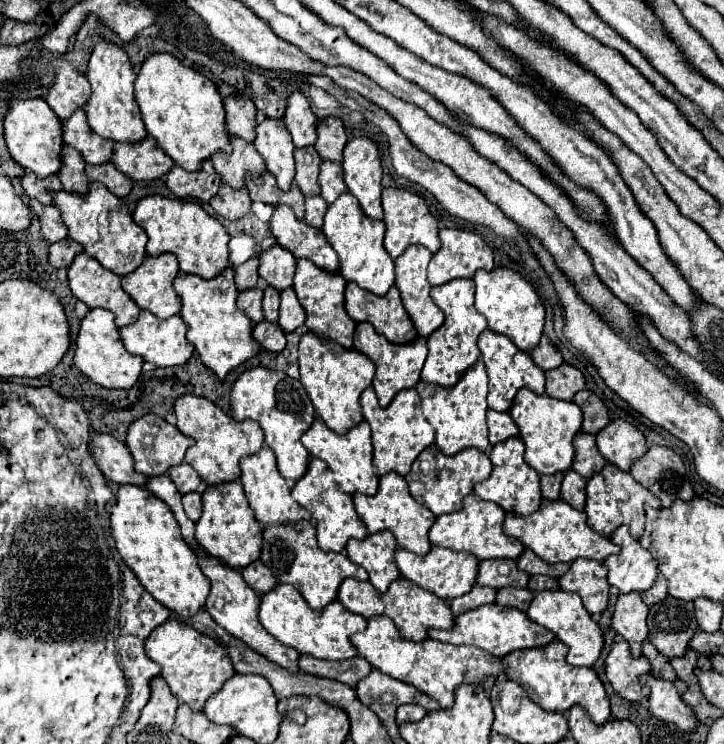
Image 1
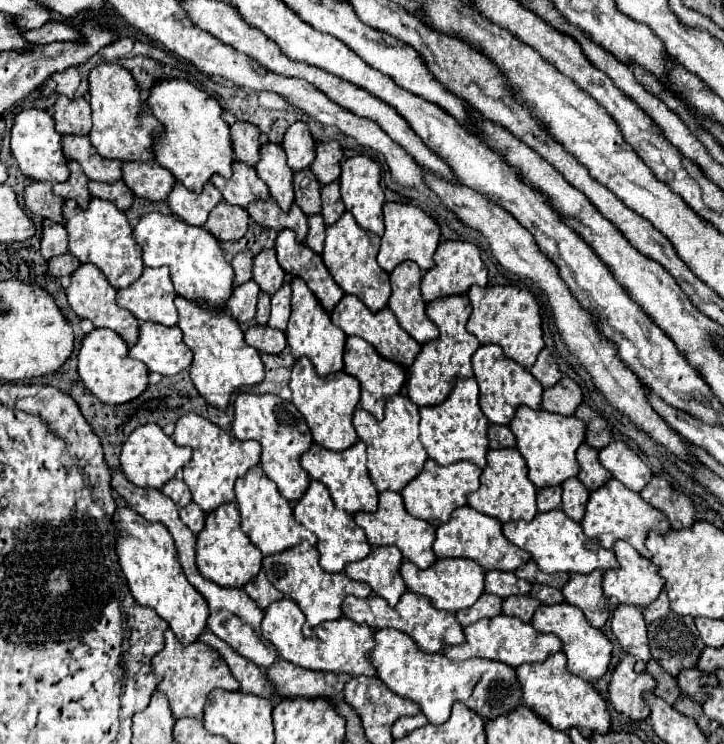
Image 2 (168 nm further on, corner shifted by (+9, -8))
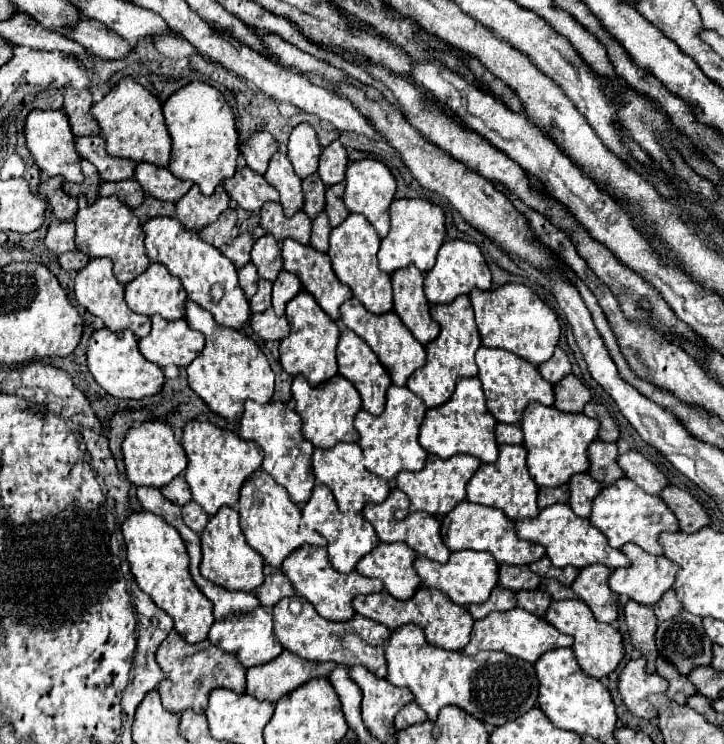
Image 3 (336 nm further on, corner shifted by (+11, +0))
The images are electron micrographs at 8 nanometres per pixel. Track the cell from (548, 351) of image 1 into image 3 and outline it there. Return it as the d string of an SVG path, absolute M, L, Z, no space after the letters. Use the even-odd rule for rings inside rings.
M556 347L556 351L554 351L552 359L550 359L550 361L546 361L544 365L540 365L540 367L538 367L538 371L542 373L542 377L544 377L546 381L550 381L552 385L556 385L560 379L564 379L566 375L570 375L570 373L572 373L572 367L570 367L568 355L566 355L560 347Z

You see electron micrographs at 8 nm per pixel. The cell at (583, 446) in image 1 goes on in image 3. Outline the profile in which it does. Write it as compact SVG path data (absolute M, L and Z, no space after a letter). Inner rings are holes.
M594 441L588 447L588 457L590 457L590 469L588 473L602 483L602 487L608 487L616 483L620 477L624 477L624 471L620 469L616 457L618 457L618 447L616 443L606 443L606 441Z

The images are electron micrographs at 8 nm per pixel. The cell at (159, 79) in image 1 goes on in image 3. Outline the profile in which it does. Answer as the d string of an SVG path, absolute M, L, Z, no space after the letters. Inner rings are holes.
M192 81L164 103L164 117L172 137L172 161L168 169L182 181L198 183L206 197L212 195L224 179L234 175L240 155L236 117L228 101L212 85Z

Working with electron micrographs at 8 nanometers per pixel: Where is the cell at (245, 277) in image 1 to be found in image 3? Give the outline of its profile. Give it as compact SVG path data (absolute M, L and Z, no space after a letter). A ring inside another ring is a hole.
M240 233L236 239L232 239L232 243L224 251L224 255L236 265L236 269L240 269L250 261L252 245L254 245L254 237L250 233Z

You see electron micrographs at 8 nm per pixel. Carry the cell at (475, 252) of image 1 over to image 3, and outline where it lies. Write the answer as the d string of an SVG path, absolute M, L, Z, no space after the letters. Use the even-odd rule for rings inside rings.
M446 241L438 253L438 261L434 269L426 273L426 281L424 281L426 299L434 305L452 303L456 297L468 295L472 289L490 291L490 287L492 287L492 275L484 255L474 243L466 243L466 241Z

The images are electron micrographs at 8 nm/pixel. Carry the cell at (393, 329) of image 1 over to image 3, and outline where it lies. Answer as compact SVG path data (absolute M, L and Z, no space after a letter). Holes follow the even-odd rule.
M356 297L348 299L344 305L342 305L342 323L352 329L356 335L360 335L368 347L376 353L378 361L386 367L392 383L396 385L406 385L406 379L418 369L424 365L426 361L426 351L424 351L424 345L420 345L414 335L408 331L408 327L400 321L400 317L390 311L390 313L384 313L384 315L374 315L370 313Z

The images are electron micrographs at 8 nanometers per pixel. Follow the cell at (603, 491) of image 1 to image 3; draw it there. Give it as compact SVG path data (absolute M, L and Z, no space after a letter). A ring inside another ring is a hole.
M622 477L616 481L616 485L608 485L600 491L600 495L594 499L590 523L598 527L610 541L612 547L620 549L626 543L634 543L648 551L650 555L662 555L662 545L658 543L658 537L662 531L678 531L678 519L670 511L670 507L660 499L644 493L636 483Z

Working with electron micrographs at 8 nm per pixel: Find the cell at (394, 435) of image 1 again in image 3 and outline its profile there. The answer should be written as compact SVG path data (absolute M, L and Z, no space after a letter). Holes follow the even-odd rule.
M390 385L386 393L386 409L382 415L378 417L370 415L364 409L358 411L358 415L354 417L354 427L360 433L358 443L364 451L366 467L374 475L392 481L400 471L420 471L424 467L428 453L418 443L418 433L424 415L426 415L426 405L420 401L420 397L416 397L410 389L398 385Z

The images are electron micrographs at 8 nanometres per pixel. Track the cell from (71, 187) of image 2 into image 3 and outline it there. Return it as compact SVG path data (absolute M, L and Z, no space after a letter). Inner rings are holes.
M82 159L82 173L84 173L84 181L82 183L66 183L64 193L72 195L72 197L86 195L88 201L96 201L102 179L100 179L96 167L92 163L88 163L86 159Z

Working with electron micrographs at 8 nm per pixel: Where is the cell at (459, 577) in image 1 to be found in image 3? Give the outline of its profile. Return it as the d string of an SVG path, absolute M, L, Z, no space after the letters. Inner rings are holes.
M454 551L448 563L438 563L438 561L418 557L414 561L414 569L420 575L424 587L440 589L458 605L482 603L490 597L492 589L498 585L498 561L488 551L482 551L482 553L480 551Z

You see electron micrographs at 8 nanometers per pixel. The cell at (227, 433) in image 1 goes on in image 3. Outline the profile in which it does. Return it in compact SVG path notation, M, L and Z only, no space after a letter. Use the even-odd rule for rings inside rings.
M188 421L184 427L182 447L188 455L184 477L192 489L192 499L212 517L222 505L236 505L242 485L260 469L264 451L254 441L244 441L232 431L224 431L208 421Z

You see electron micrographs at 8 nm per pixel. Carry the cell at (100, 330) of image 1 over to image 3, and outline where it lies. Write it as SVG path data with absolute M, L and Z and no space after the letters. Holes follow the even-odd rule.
M110 329L94 331L88 343L88 369L96 383L106 389L112 397L120 399L142 399L146 395L156 395L164 387L164 371L156 363L144 359L138 349L138 339L132 331L112 333Z

